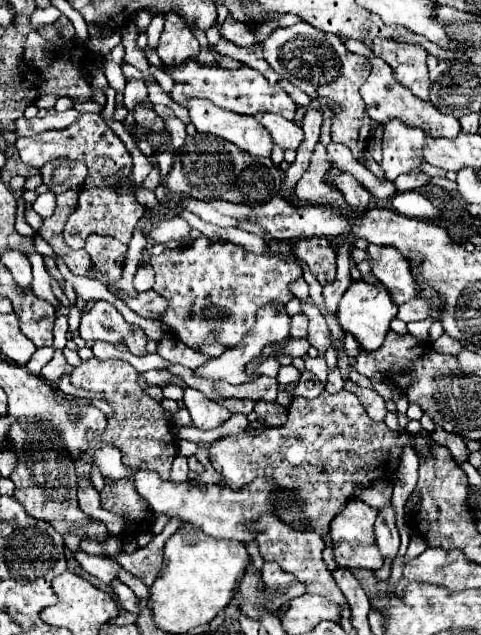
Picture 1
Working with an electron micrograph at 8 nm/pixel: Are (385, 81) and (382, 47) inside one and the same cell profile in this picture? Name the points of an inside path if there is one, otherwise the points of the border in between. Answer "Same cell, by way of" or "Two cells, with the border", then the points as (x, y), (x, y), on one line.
Two cells, with the border (374, 57), (387, 62), (393, 69), (395, 78), (403, 86), (411, 90), (417, 98), (428, 101)

